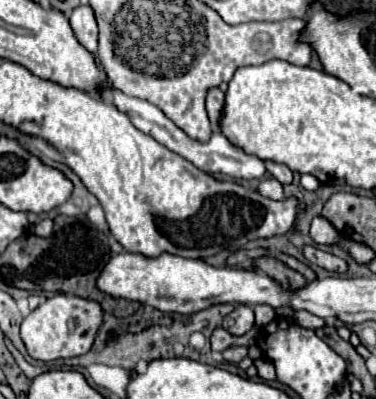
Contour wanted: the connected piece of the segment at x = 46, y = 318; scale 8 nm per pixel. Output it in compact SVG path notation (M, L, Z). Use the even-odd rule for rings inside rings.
M52 296L44 304L40 304L34 312L30 312L22 322L22 340L26 344L28 354L34 360L50 362L58 358L70 358L86 354L96 338L98 326L102 324L100 304L94 300L84 300L80 296Z

